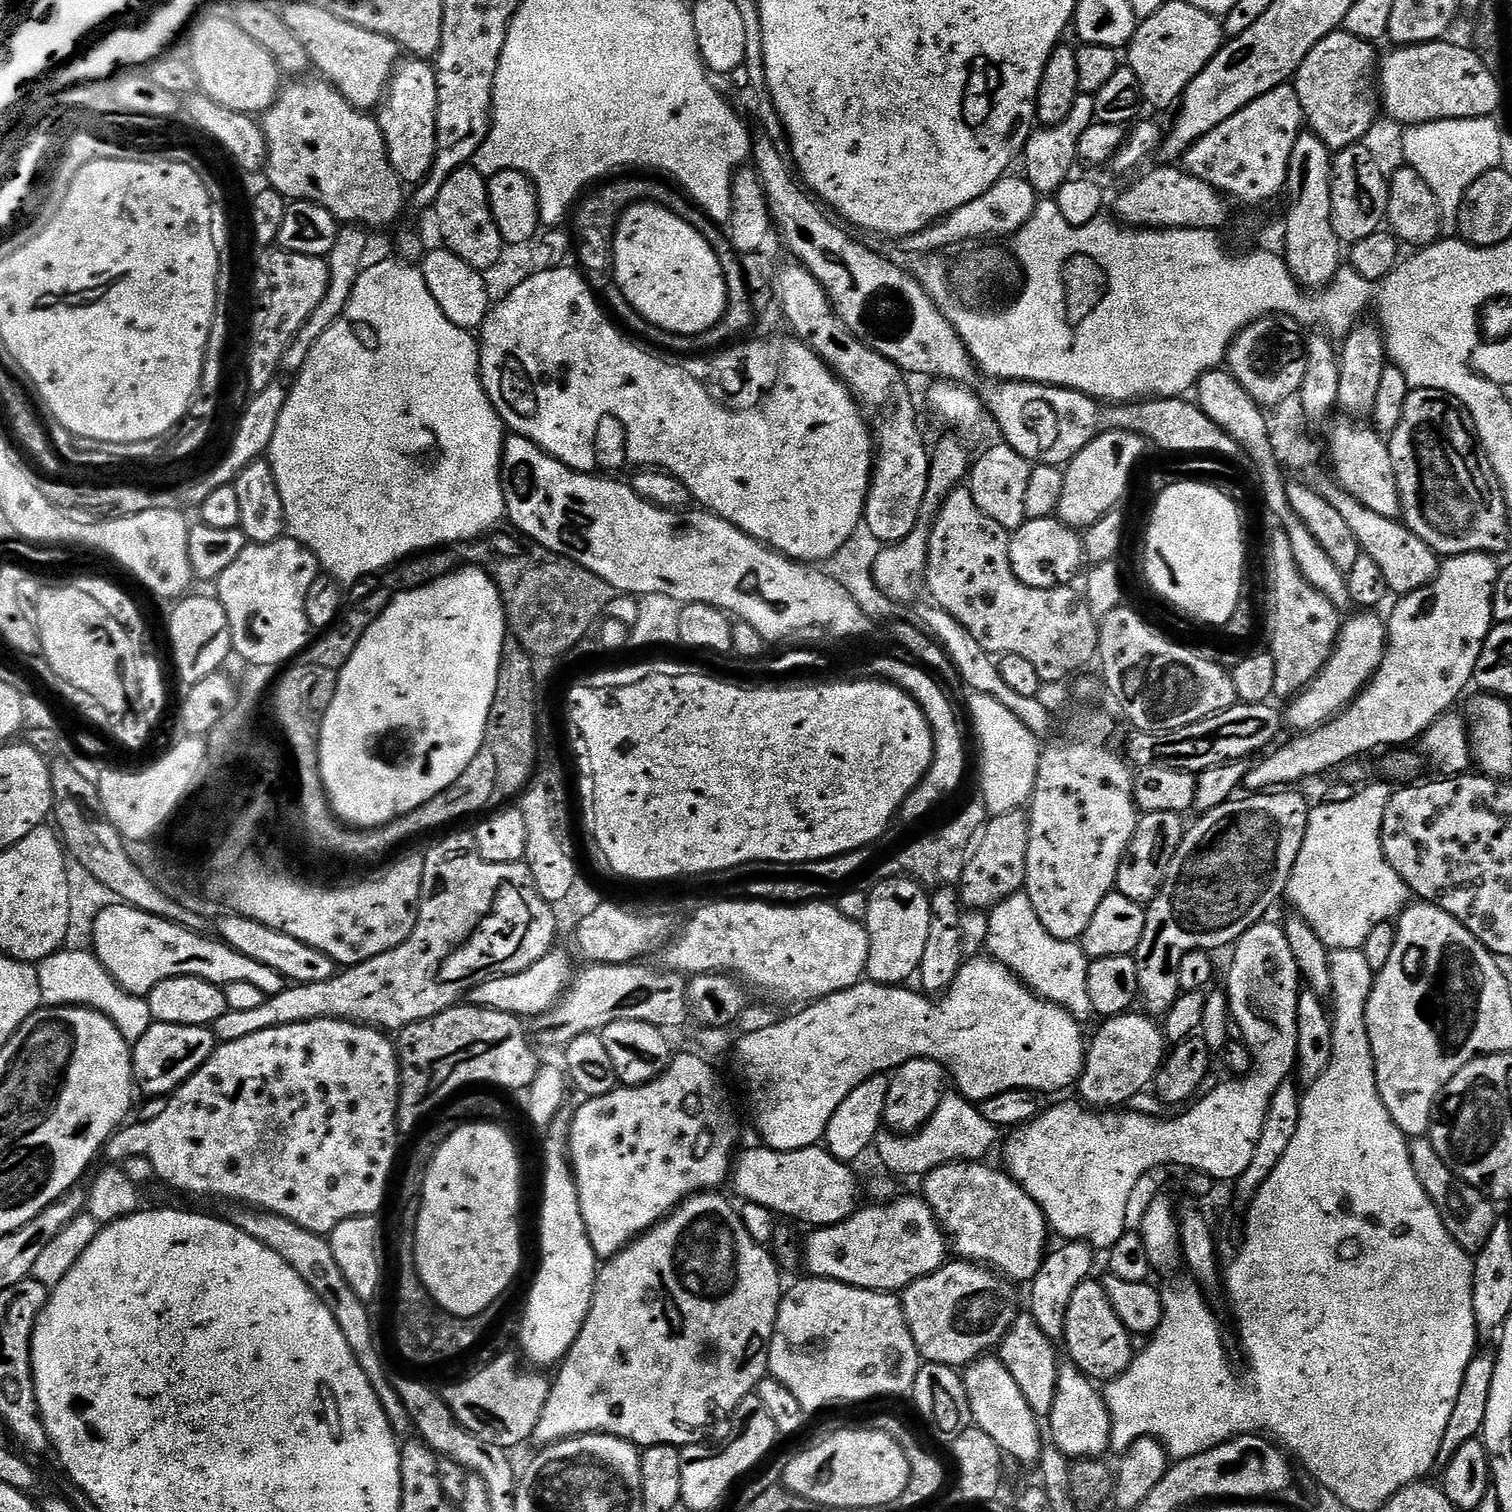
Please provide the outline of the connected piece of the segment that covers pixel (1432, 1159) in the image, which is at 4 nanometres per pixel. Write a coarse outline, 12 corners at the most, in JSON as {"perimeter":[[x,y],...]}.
{"perimeter":[[1431,1139],[1408,1149],[1450,1238],[1480,1252],[1497,1205],[1446,1166]]}

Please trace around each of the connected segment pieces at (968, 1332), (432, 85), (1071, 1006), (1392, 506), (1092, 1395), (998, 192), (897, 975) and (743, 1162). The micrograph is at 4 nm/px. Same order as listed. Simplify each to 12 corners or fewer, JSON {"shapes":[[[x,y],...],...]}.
{"shapes":[[[959,1258],[903,1289],[921,1357],[960,1370],[1018,1309],[995,1271]],[[401,59],[379,105],[405,185],[434,166],[438,78]],[[1027,893],[989,913],[987,955],[1077,1021],[1090,961],[1054,938]],[[1348,418],[1328,436],[1335,480],[1397,519],[1400,491],[1385,437]],[[1060,1367],[1051,1443],[1076,1460],[1109,1449],[1112,1420],[1099,1389]],[[1005,174],[986,194],[903,237],[928,256],[979,236],[1015,237],[1038,193]],[[897,876],[868,892],[867,979],[920,971],[930,896]],[[827,1147],[743,1149],[742,1199],[816,1228],[857,1211]]]}

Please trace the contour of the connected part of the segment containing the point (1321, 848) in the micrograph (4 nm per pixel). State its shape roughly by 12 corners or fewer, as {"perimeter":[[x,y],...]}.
{"perimeter":[[1393,789],[1309,811],[1286,900],[1329,950],[1410,903],[1380,837]]}

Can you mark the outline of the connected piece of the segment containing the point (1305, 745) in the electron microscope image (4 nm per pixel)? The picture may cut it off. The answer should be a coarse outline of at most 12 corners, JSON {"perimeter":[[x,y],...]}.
{"perimeter":[[1501,569],[1399,597],[1364,689],[1249,767],[1249,793],[1419,741],[1473,683]]}

